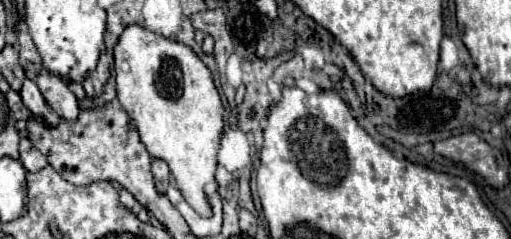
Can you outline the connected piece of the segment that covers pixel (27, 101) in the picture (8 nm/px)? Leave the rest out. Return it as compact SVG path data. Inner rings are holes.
M29 78L25 80L25 84L23 84L23 88L21 88L21 98L23 98L23 104L25 104L35 116L39 116L39 118L45 120L47 126L55 128L55 126L59 124L61 118L57 118L57 114L53 114L53 112L49 110L49 106L45 106L45 100L41 98L41 92L37 90L37 84L35 84L35 82L29 82Z

